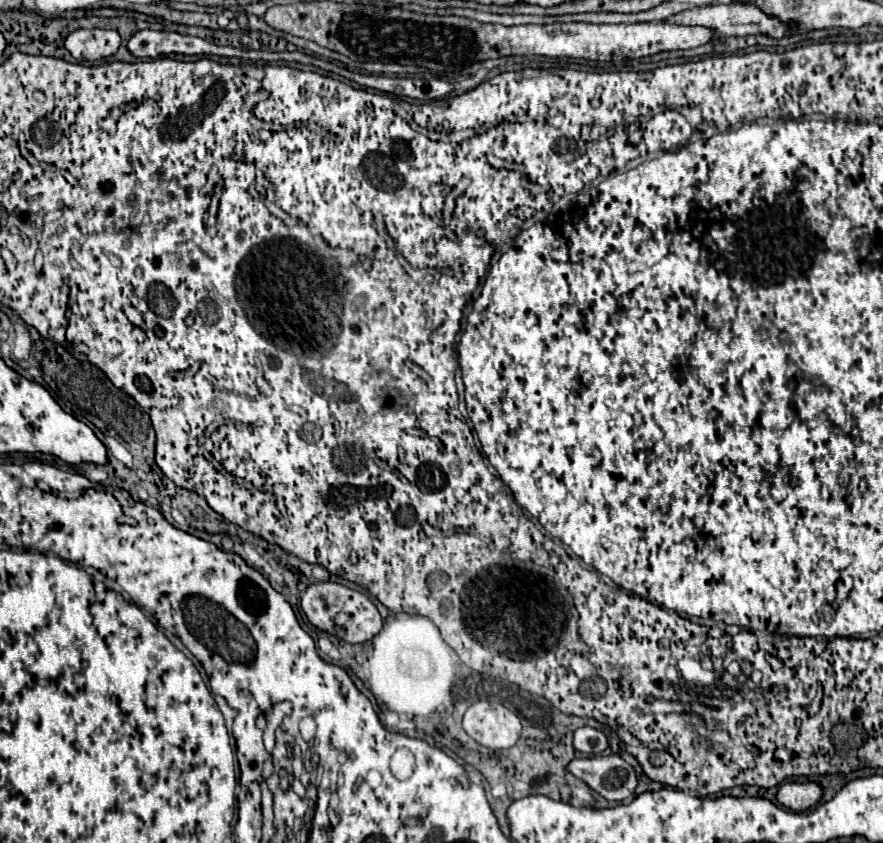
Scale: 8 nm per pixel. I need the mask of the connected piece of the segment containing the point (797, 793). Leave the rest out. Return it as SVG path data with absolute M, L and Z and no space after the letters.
M785 782L777 792L777 800L791 812L807 812L821 800L823 788L817 782Z

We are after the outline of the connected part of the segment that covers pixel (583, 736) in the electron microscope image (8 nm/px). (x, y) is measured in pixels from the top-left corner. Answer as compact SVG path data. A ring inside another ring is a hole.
M583 726L575 730L573 746L583 754L601 754L607 750L607 736L601 730Z

